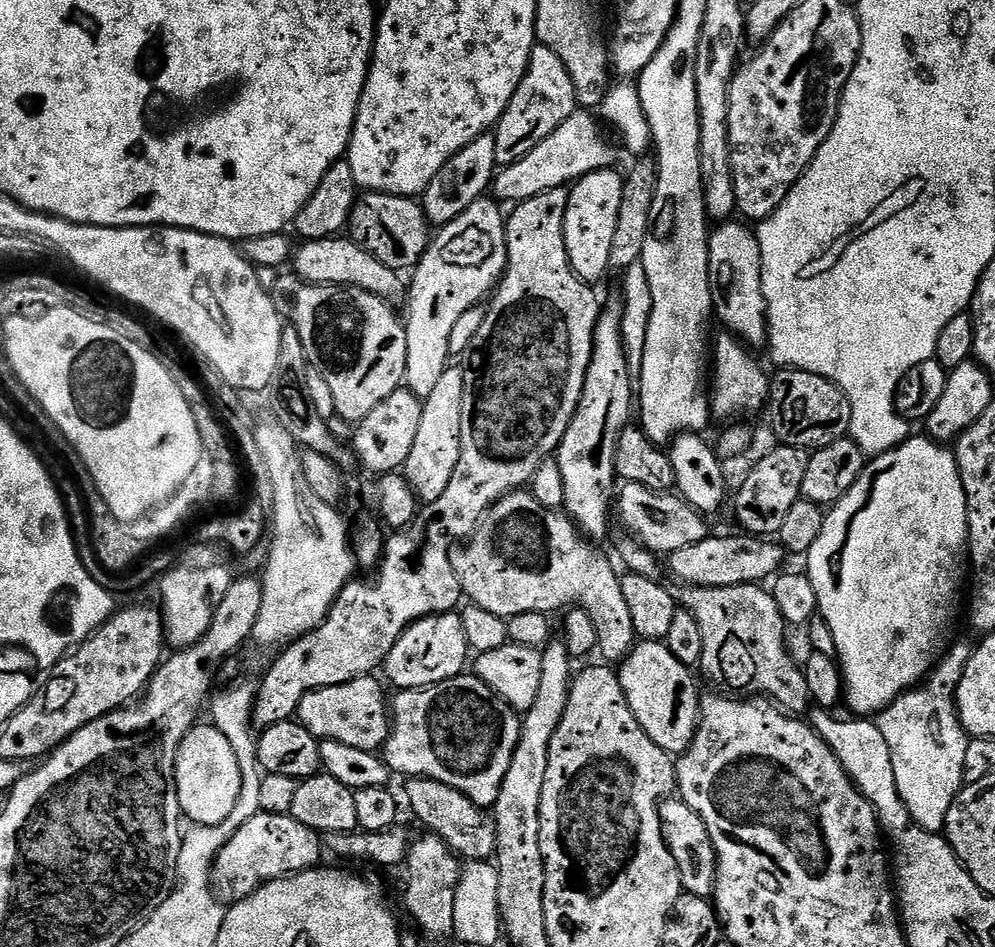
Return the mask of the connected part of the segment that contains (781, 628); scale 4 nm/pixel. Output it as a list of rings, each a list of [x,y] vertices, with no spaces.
[[[739,584],[738,586],[722,586],[721,588],[693,588],[691,586],[684,586],[679,590],[681,591],[678,592],[679,607],[686,609],[690,614],[694,614],[694,618],[698,618],[698,631],[702,633],[702,658],[698,668],[699,671],[704,671],[705,678],[716,687],[713,689],[723,690],[728,694],[755,694],[762,696],[771,700],[773,704],[779,704],[789,714],[804,714],[807,711],[810,705],[810,697],[808,695],[804,670],[797,661],[796,664],[792,661],[792,656],[788,653],[788,644],[784,641],[786,625],[782,614],[778,610],[778,602],[774,602],[772,593],[767,587],[760,584]]]

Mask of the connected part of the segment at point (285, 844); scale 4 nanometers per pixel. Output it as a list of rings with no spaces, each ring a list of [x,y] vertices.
[[[260,812],[247,820],[216,855],[212,878],[221,897],[229,896],[235,902],[257,892],[264,884],[279,876],[291,876],[321,863],[322,840],[313,828],[302,826],[291,814]]]

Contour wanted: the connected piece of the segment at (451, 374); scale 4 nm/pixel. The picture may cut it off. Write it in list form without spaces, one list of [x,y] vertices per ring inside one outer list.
[[[449,366],[445,368],[442,378],[434,385],[434,391],[423,397],[422,423],[418,425],[418,435],[414,437],[414,446],[410,450],[410,458],[406,458],[402,475],[407,480],[417,501],[432,504],[442,494],[446,494],[446,486],[450,486],[450,478],[454,478],[454,466],[458,466],[458,454],[462,454],[462,394],[464,393],[464,368]]]

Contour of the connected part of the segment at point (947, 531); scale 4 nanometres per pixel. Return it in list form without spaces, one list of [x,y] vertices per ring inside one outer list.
[[[913,435],[911,438],[884,452],[881,456],[871,457],[865,463],[862,474],[850,486],[850,490],[842,499],[831,505],[824,517],[822,534],[818,534],[818,542],[806,554],[808,568],[806,574],[814,586],[814,594],[818,598],[818,615],[824,619],[826,626],[834,634],[835,657],[840,666],[842,677],[842,696],[848,700],[849,713],[860,718],[868,718],[889,708],[899,696],[913,691],[940,663],[945,652],[953,643],[952,627],[956,624],[956,615],[961,615],[960,591],[966,588],[966,565],[968,558],[968,507],[966,506],[966,490],[962,486],[960,468],[956,464],[955,451],[948,452],[943,443],[937,442],[927,435]]]

